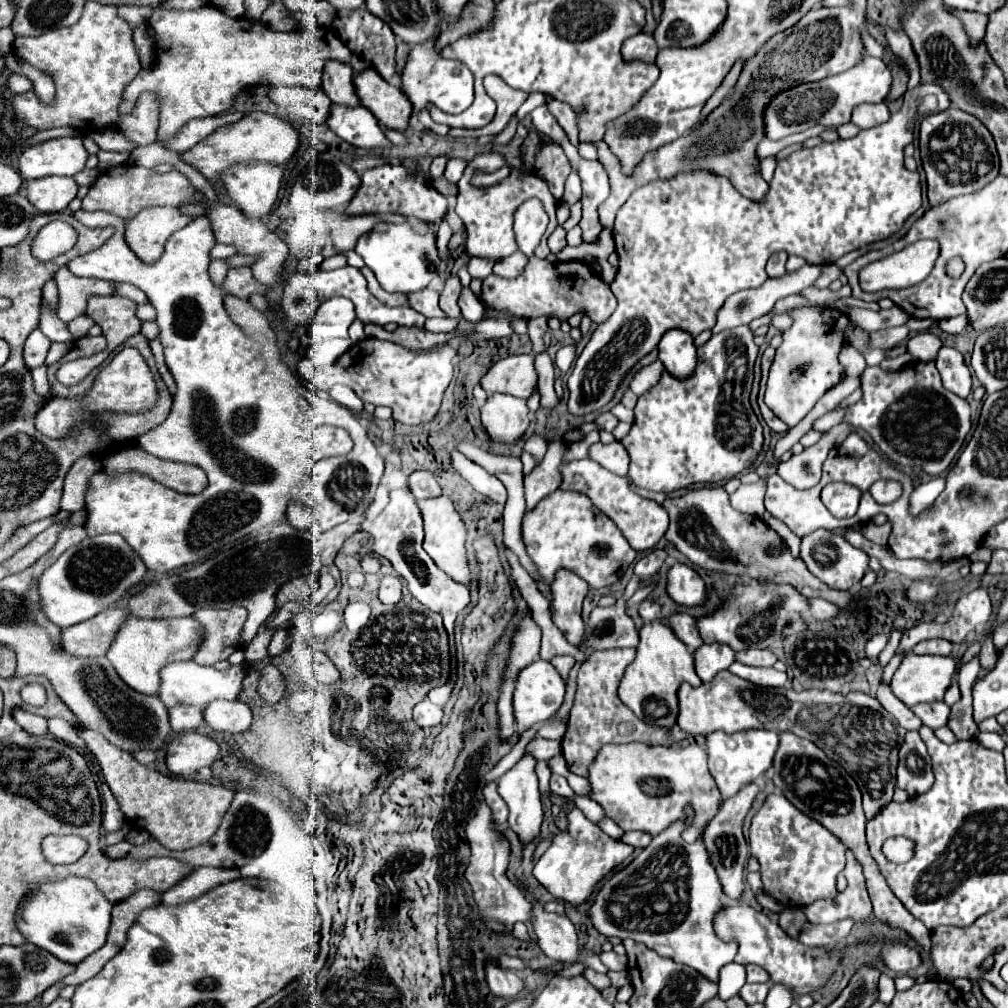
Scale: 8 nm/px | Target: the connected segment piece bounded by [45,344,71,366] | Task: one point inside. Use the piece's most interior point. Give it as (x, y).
(56, 351)

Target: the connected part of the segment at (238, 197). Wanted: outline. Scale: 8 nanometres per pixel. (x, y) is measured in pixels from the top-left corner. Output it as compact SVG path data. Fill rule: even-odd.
M271 164L233 166L223 174L223 184L233 204L253 220L265 220L279 194L283 170Z

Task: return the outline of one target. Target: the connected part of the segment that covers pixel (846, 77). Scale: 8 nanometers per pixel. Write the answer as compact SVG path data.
M863 54L861 62L857 62L847 72L841 72L837 76L819 80L819 82L799 84L797 88L791 88L789 92L781 92L767 106L767 116L765 116L767 138L781 140L789 134L803 132L817 124L829 126L829 128L847 124L851 118L853 106L863 102L883 102L883 96L889 92L889 86L891 86L891 72L887 64L881 58Z

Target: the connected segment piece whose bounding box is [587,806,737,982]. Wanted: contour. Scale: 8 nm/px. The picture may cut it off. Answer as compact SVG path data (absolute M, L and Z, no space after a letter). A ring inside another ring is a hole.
M685 808L685 820L677 820L659 832L641 854L601 882L587 916L593 928L603 936L631 938L661 956L687 964L717 982L719 968L733 962L735 942L723 942L713 928L715 916L725 908L723 886L709 862L703 838L687 844L681 832L693 822L695 810Z

